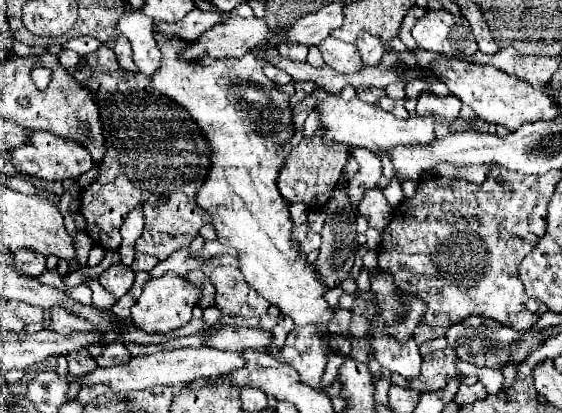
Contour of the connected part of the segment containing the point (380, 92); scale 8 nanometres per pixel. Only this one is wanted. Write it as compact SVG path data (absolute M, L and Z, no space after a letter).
M359 88L357 90L357 98L369 102L369 104L375 104L381 96L385 96L385 90L383 88Z

